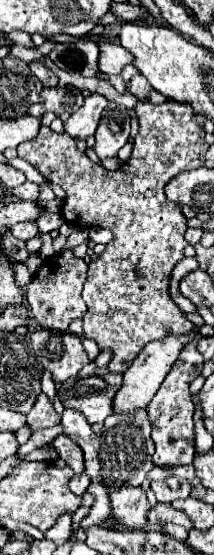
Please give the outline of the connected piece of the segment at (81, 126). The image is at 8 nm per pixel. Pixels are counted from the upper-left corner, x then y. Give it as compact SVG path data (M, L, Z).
M92 93L90 97L86 97L84 105L64 121L64 131L72 135L74 139L86 141L88 137L96 133L96 127L98 127L98 121L102 117L102 109L106 107L106 103L108 103L106 97L98 93Z

